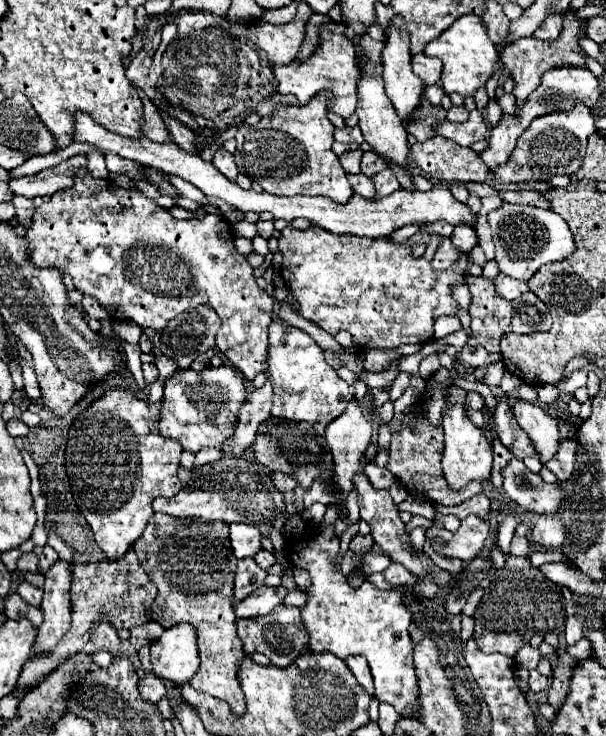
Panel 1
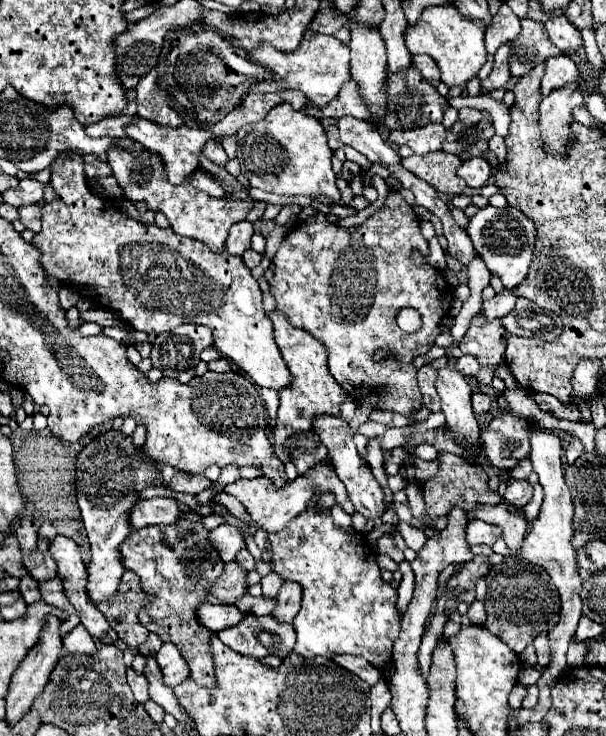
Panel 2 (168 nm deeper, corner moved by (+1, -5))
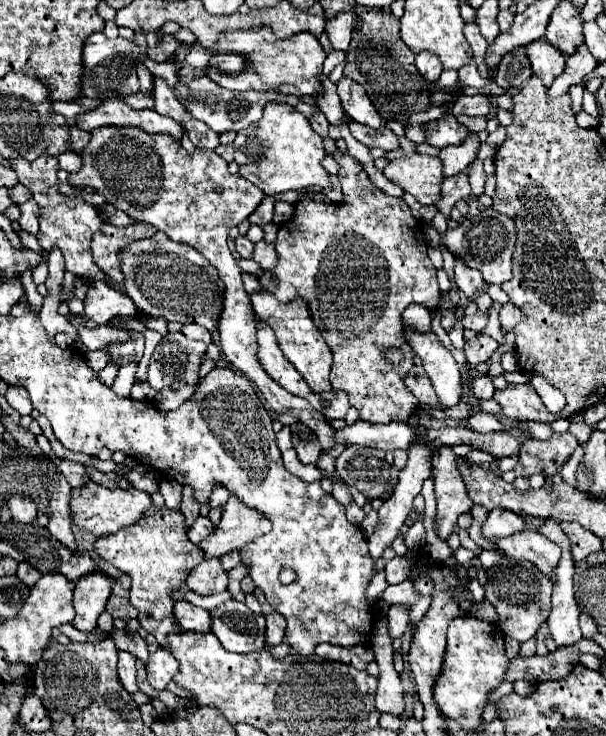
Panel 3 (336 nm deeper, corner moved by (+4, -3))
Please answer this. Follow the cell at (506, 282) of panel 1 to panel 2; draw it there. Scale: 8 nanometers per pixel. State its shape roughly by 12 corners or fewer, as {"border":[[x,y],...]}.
{"border":[[509,289],[483,301],[487,321],[505,317],[517,297]]}

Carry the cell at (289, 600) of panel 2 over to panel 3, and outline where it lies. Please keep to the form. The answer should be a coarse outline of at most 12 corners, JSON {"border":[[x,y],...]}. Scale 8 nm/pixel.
{"border":[[266,615],[266,645],[282,643],[286,617]]}

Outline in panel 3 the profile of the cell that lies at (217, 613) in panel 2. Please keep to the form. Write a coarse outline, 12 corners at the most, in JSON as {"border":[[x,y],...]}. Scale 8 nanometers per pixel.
{"border":[[188,601],[176,603],[182,631],[210,631],[208,609]]}

